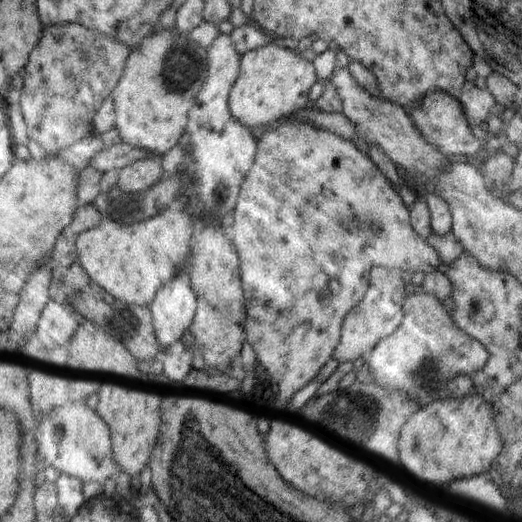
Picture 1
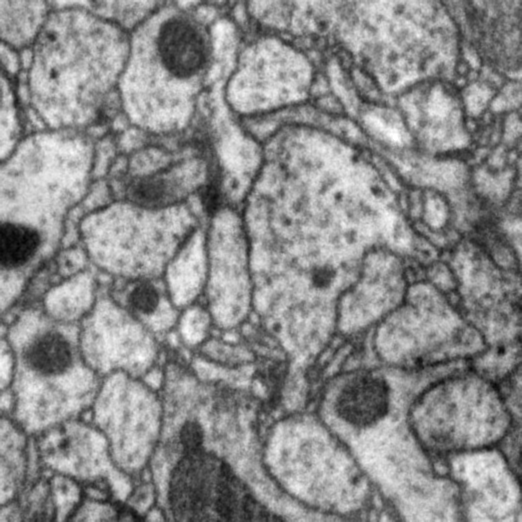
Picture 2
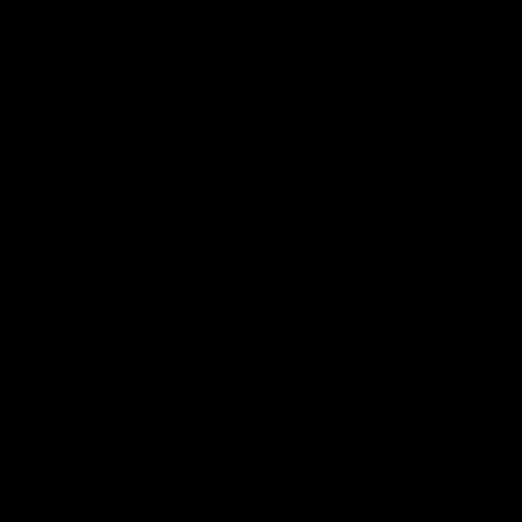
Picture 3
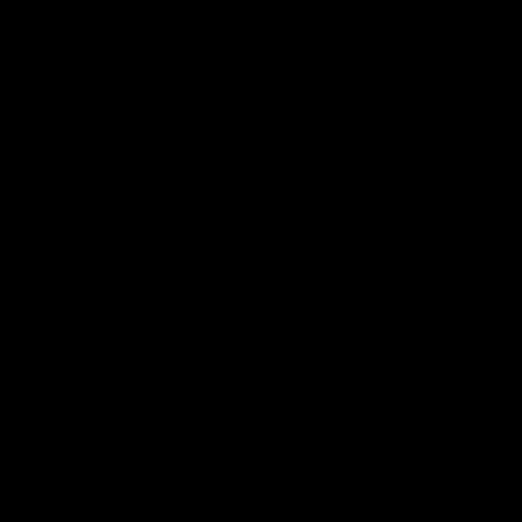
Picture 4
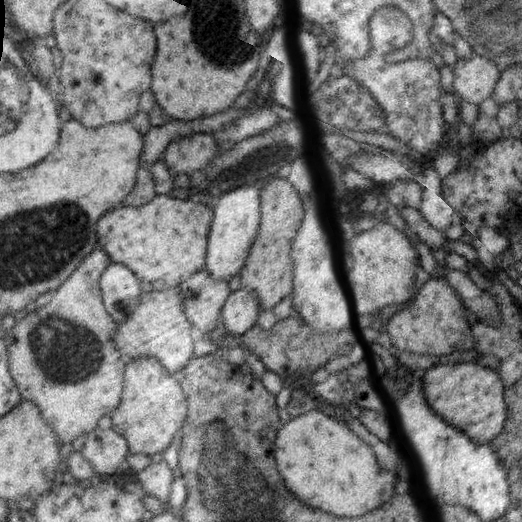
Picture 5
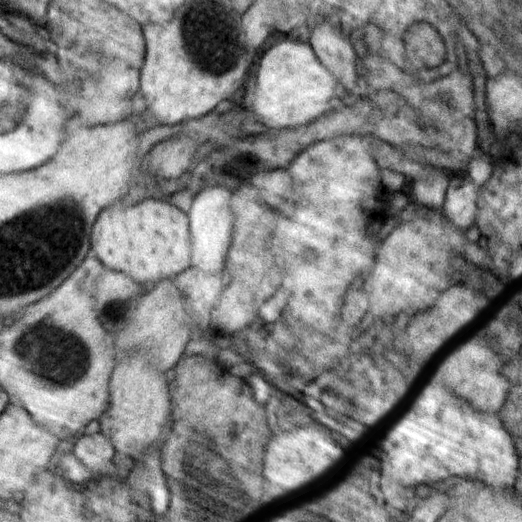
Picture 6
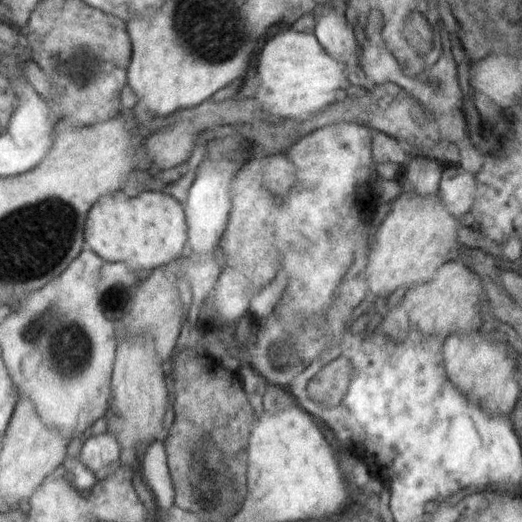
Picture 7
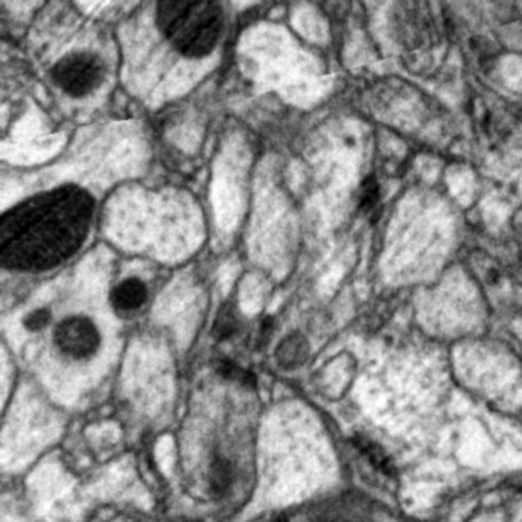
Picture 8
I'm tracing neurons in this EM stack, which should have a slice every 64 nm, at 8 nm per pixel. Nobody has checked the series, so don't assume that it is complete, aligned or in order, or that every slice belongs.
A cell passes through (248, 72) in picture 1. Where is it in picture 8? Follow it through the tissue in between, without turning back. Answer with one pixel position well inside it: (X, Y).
(282, 72)

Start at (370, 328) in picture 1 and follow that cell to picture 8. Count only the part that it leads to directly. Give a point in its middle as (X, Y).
(423, 231)

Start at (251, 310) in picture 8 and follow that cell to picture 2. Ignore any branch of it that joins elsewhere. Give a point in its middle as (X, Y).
(195, 327)

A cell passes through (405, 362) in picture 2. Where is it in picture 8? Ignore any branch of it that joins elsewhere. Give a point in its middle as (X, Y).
(455, 307)

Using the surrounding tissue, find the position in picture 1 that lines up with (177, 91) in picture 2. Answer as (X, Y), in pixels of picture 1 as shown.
(178, 103)

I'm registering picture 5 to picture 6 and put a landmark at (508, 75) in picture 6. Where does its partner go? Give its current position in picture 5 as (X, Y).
(479, 52)

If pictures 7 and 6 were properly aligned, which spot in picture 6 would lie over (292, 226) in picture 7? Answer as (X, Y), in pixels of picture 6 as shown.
(299, 238)

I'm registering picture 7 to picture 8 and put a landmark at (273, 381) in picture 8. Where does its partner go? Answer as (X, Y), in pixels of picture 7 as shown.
(264, 384)

